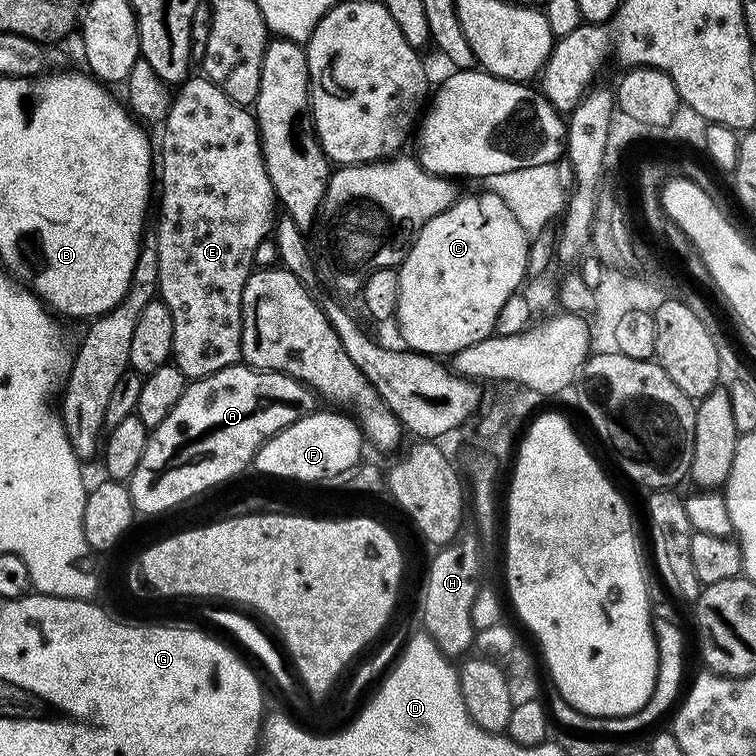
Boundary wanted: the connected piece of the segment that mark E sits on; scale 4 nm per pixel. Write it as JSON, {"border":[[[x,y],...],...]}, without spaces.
{"border":[[[188,78],[175,89],[171,97],[168,116],[162,123],[164,133],[158,140],[158,204],[160,200],[160,225],[156,228],[156,253],[158,254],[158,289],[159,299],[163,300],[173,316],[173,348],[171,363],[189,381],[201,380],[203,376],[214,374],[218,370],[226,370],[231,364],[241,363],[242,357],[242,290],[248,277],[254,271],[253,260],[258,244],[270,236],[274,221],[278,216],[276,191],[272,189],[270,178],[266,174],[266,162],[260,145],[260,131],[256,125],[256,117],[245,105],[235,104],[214,82],[206,78]]]}

